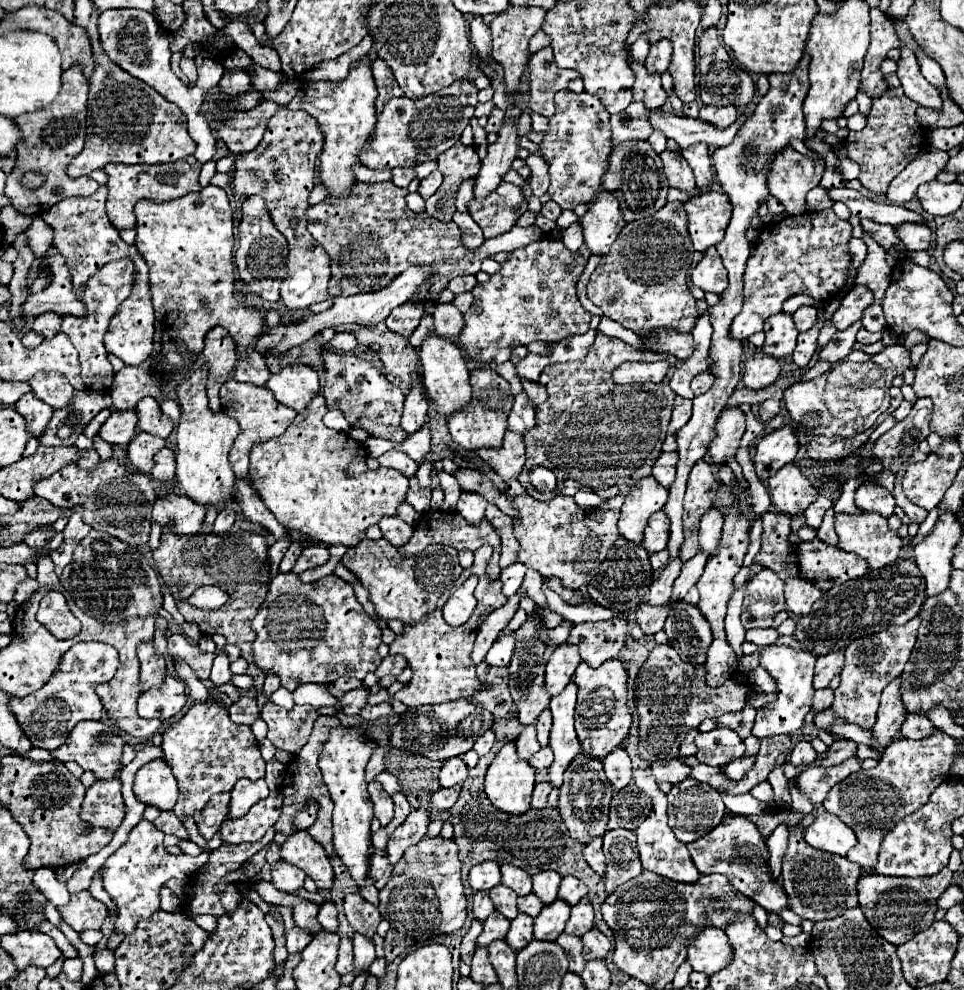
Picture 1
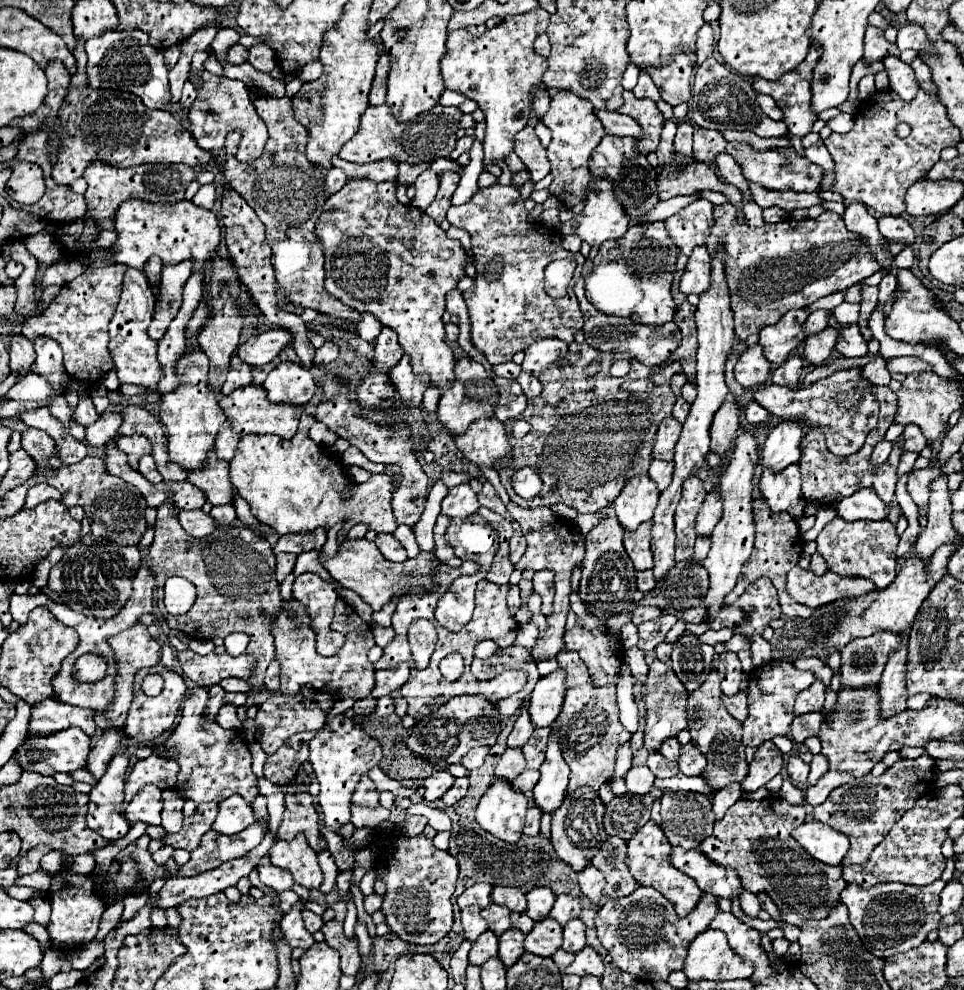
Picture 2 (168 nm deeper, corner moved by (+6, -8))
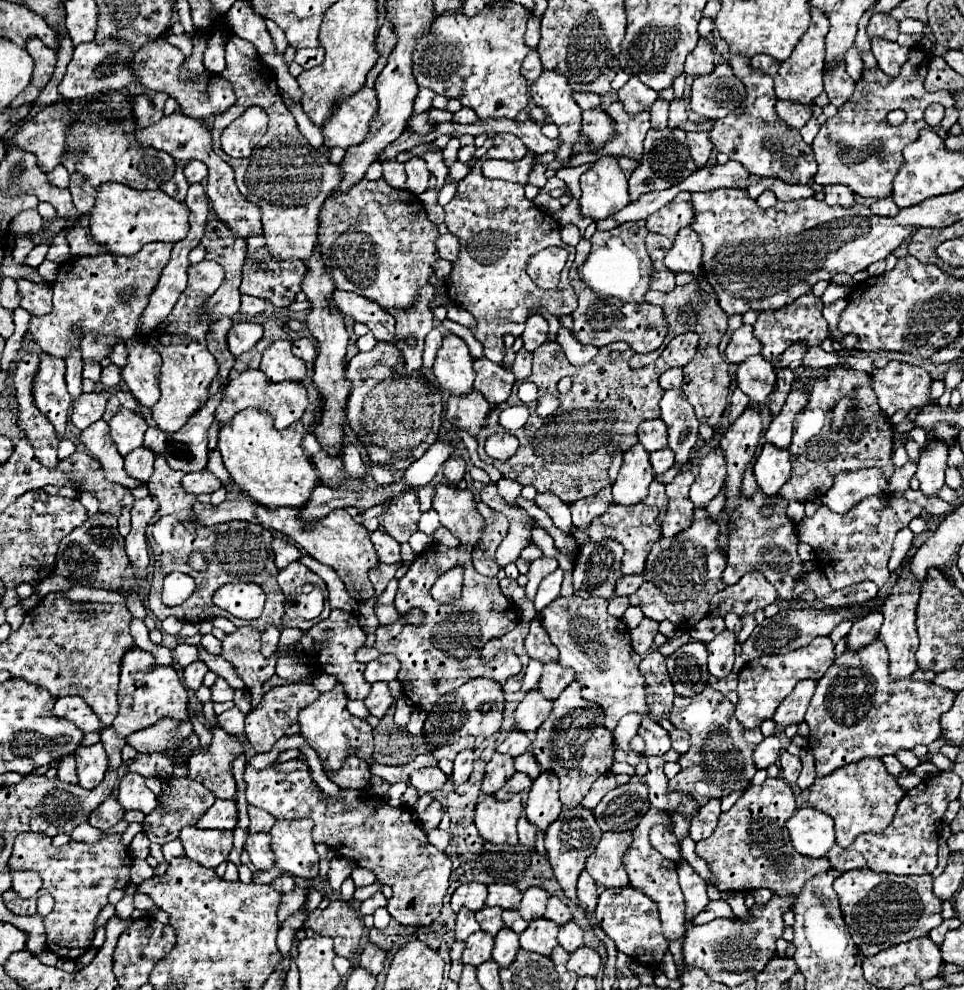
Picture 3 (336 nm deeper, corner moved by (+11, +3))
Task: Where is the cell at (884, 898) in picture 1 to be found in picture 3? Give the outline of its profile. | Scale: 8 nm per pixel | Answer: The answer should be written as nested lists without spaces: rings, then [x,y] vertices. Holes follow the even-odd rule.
[[[867,867],[845,871],[833,889],[839,895],[843,919],[861,957],[873,957],[883,949],[905,943],[915,937],[929,935],[931,929],[941,925],[941,899],[933,893],[931,875],[899,877],[889,873],[875,873]]]

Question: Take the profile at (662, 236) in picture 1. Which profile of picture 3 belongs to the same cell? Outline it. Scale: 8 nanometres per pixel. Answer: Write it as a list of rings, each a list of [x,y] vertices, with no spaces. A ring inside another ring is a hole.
[[[629,221],[609,231],[597,231],[591,237],[593,249],[587,261],[579,267],[581,281],[605,297],[617,297],[621,301],[643,301],[653,273],[653,263],[645,249],[647,233],[649,231],[645,229],[645,221]]]

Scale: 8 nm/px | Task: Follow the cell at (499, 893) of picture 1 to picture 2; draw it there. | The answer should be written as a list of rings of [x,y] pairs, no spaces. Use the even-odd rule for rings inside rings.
[[[492,902],[488,908],[482,910],[482,918],[488,922],[488,928],[492,932],[496,932],[498,936],[512,928],[512,924],[510,924],[510,910],[506,906],[502,906],[502,904]]]

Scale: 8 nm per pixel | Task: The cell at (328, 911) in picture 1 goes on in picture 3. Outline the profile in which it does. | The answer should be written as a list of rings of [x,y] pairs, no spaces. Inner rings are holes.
[[[335,857],[335,859],[331,859],[331,867],[329,867],[329,873],[327,873],[327,877],[329,877],[329,883],[331,883],[331,889],[333,889],[333,893],[337,893],[337,891],[339,891],[341,883],[343,883],[343,881],[345,881],[345,879],[351,875],[353,867],[355,867],[355,861],[341,859],[341,857]]]

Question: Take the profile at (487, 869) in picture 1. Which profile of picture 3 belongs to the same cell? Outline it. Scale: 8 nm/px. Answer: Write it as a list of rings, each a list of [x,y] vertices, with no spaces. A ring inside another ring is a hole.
[[[465,883],[451,897],[451,909],[457,913],[461,907],[471,909],[473,913],[485,905],[487,887],[483,883]]]

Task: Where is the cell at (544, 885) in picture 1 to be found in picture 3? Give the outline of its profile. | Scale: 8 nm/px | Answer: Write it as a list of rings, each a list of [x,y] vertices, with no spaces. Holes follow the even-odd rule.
[[[527,889],[523,893],[523,899],[521,899],[521,905],[519,905],[519,913],[525,921],[533,921],[533,919],[539,919],[543,917],[545,913],[545,907],[547,907],[547,899],[549,895],[543,891],[543,889]]]

